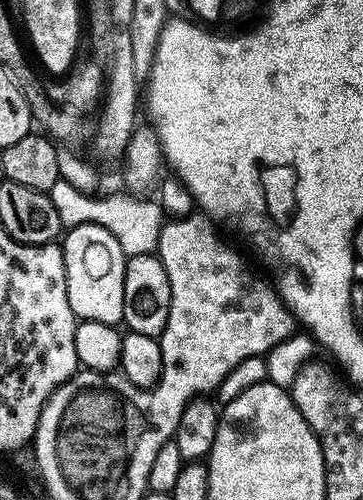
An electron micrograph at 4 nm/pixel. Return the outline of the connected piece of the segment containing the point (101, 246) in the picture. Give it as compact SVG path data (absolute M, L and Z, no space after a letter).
M82 223L69 227L60 245L68 284L68 304L72 304L75 319L118 326L124 316L124 268L127 256L117 243L116 236L98 223Z

